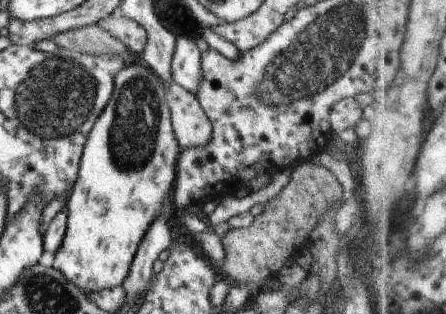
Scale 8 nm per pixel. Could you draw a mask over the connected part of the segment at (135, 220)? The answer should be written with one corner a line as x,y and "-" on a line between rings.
141,60
138,62
125,63
123,68
113,76
113,90
111,90
111,96
87,134
79,160
76,179
71,187
69,198
67,199
65,236
63,237
61,248
55,252
53,262
50,265
51,268
55,268
55,271
61,272
63,278
65,278
67,282
71,282
73,286
77,286
77,288
85,294
87,292
97,292
97,290
107,290
107,288
119,286
121,282
123,282
123,279
129,272
131,262
133,262
133,256
135,256
135,252
137,252
137,246
141,244
143,234
149,230
151,222
157,218
157,214
159,214
163,202
171,196
172,186
176,176
178,154
181,149
177,144
177,140
175,140
175,136
173,136
173,130
171,130
169,110
164,98
165,91
165,84
163,84
161,80
159,80
157,74
151,72

